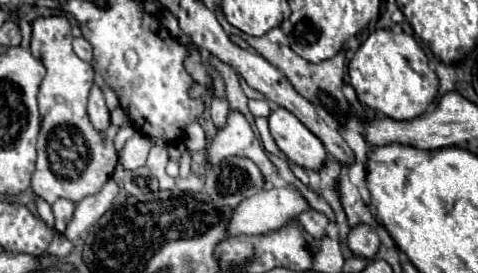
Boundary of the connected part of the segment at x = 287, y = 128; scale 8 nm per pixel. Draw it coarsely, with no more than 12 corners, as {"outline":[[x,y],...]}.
{"outline":[[281,106],[269,114],[277,148],[297,166],[319,170],[321,140]]}

